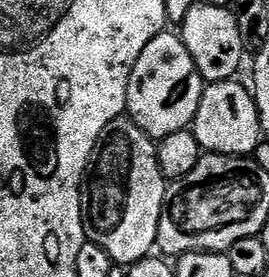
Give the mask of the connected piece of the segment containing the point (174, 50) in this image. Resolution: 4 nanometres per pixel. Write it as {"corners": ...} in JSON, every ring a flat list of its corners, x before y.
{"corners":[[161,31,158,37,154,37,154,41,150,41,150,45,146,45,146,49,142,49,142,57,138,57,132,66,128,86,127,114,147,135,157,140,166,138,170,133,191,128,206,86,183,38,179,34,171,35,170,31]]}

